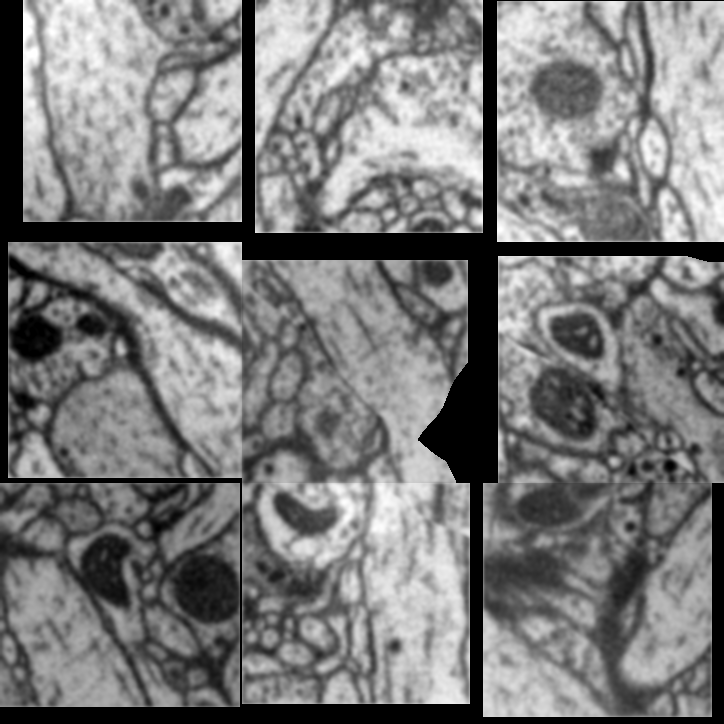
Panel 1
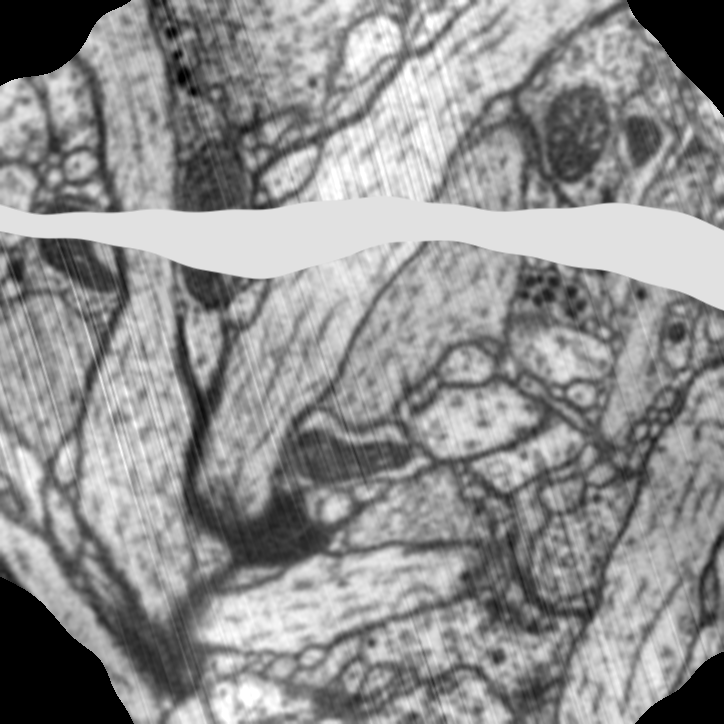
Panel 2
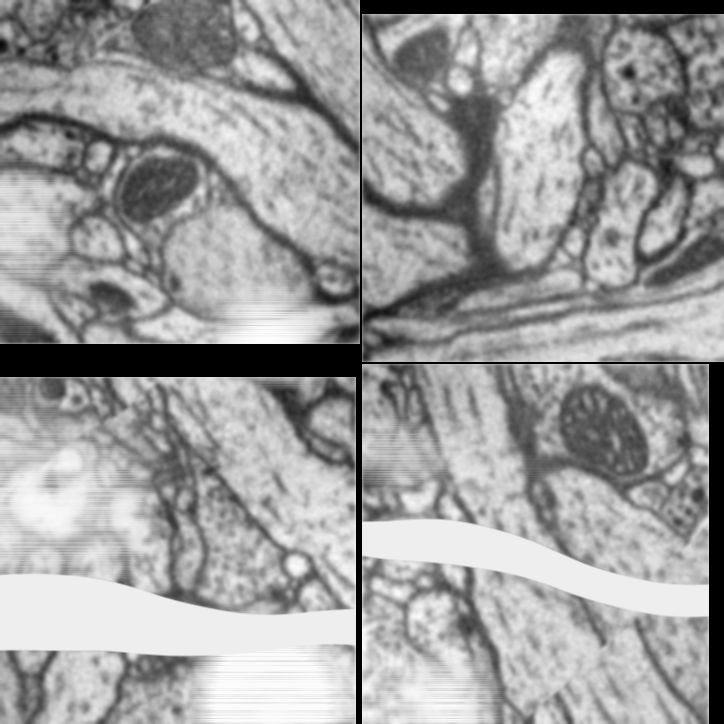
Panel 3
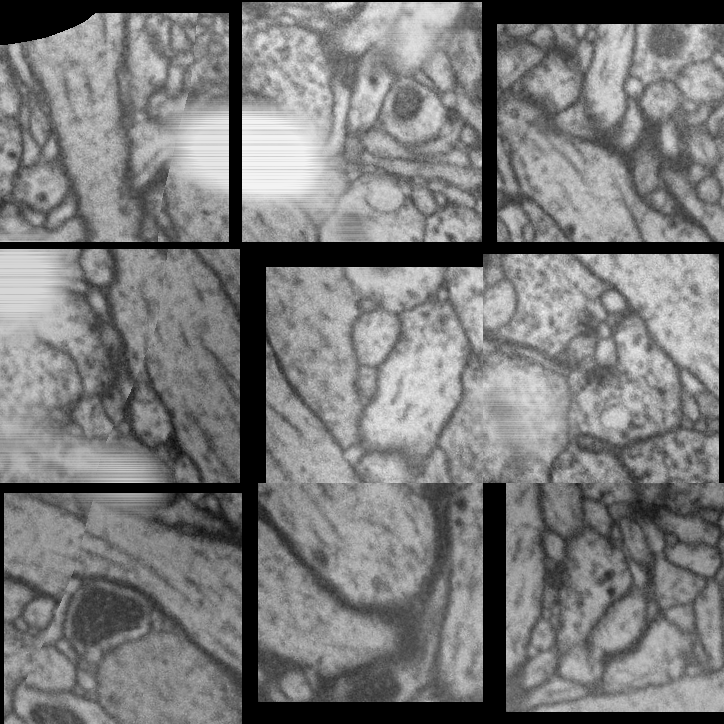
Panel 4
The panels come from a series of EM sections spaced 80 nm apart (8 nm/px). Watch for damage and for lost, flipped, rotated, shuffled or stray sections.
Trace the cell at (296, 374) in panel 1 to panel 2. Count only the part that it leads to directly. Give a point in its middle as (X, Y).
(557, 497)

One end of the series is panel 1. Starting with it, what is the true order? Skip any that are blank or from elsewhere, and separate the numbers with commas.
1, 2, 3, 4

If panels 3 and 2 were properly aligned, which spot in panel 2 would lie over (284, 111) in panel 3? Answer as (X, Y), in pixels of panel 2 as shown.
(182, 366)

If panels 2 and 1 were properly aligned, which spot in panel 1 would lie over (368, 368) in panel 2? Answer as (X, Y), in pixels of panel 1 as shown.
(91, 161)

